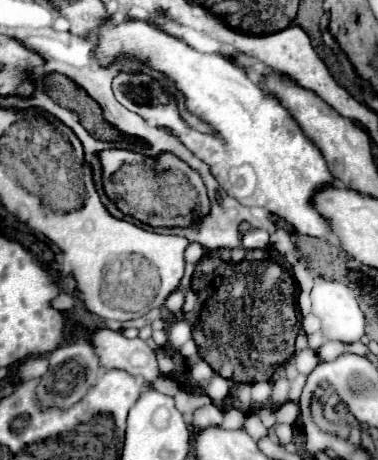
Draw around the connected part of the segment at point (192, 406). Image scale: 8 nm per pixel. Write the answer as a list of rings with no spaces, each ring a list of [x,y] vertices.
[[[185,392],[175,396],[175,405],[182,414],[189,416],[191,418],[193,412],[203,405],[213,404],[213,401],[207,396],[203,396],[202,399],[194,399],[190,397]]]

